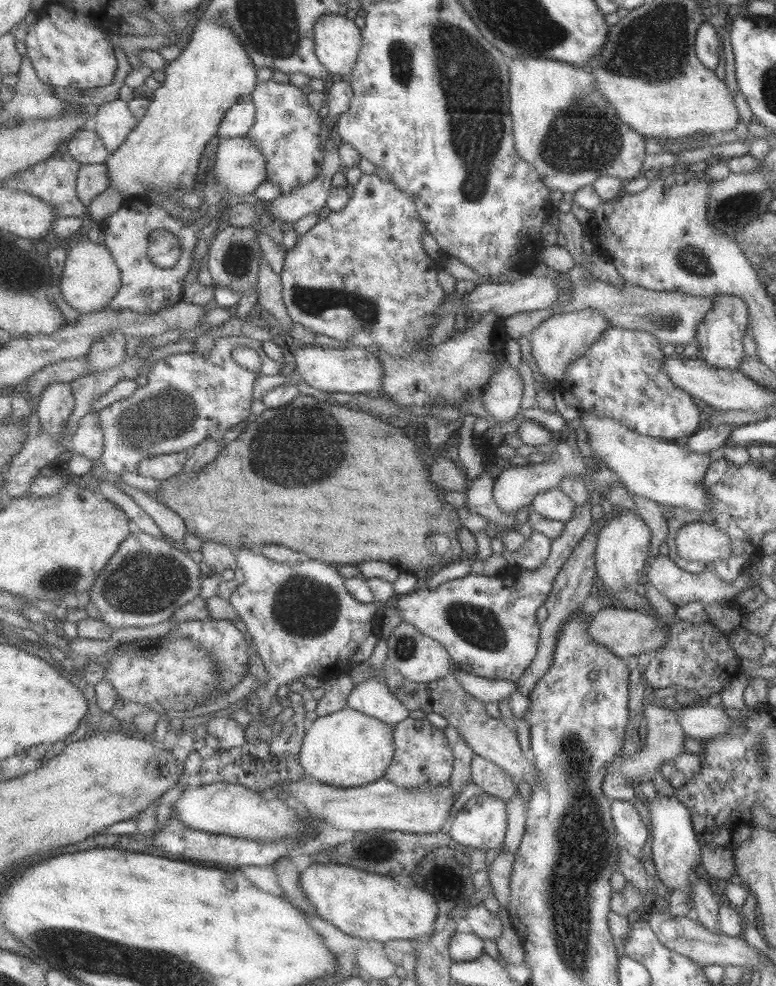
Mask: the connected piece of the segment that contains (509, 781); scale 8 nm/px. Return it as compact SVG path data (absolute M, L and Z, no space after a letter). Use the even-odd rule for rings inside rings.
M475 754L471 770L473 782L485 793L507 802L519 793L517 781L492 760Z

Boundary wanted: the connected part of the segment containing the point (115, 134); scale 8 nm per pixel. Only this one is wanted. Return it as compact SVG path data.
M118 98L101 104L96 108L95 113L95 130L103 138L107 150L111 153L121 148L121 144L139 124L130 104Z

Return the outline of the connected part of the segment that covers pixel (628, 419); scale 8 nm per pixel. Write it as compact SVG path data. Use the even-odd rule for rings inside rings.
M609 327L598 339L567 369L567 378L558 386L559 390L571 391L579 400L580 410L593 412L595 416L605 416L611 420L621 422L629 430L652 436L655 438L673 441L693 434L699 428L700 404L683 389L673 384L669 375L661 369L661 364L667 356L661 351L661 344L655 336L635 329Z

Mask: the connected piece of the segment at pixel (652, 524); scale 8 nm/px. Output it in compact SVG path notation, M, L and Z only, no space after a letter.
M628 492L628 495L631 497L631 500L633 500L639 517L643 519L643 523L645 523L650 530L650 547L647 551L647 557L645 557L643 569L641 569L641 575L639 575L638 589L640 590L642 585L648 582L647 569L645 569L647 568L647 562L653 560L653 556L659 554L659 544L664 542L669 524L664 516L665 508L663 508L662 505L649 499L644 499L643 497L637 497L631 492Z

